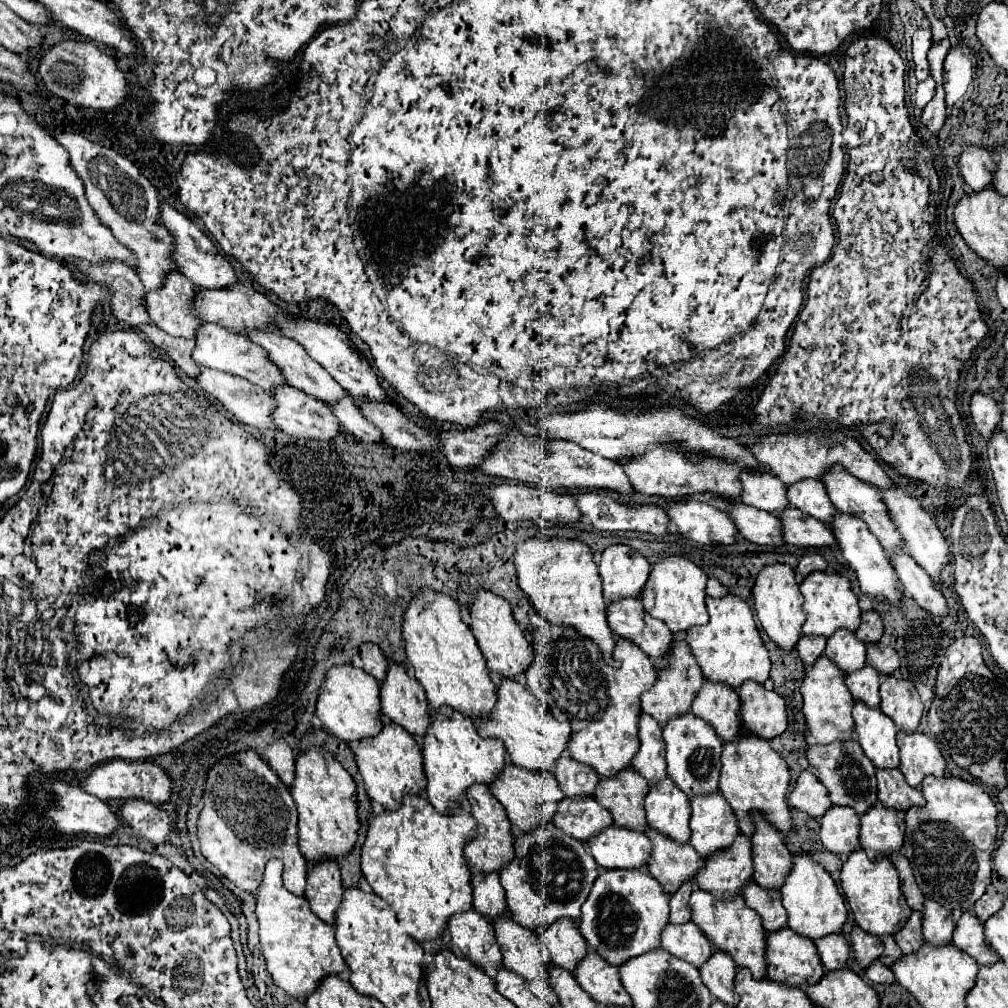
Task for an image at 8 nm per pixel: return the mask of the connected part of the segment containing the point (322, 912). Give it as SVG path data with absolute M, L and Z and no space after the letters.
M325 857L311 863L307 871L305 899L309 901L313 913L325 923L335 923L335 909L341 903L343 887L339 867L333 859Z

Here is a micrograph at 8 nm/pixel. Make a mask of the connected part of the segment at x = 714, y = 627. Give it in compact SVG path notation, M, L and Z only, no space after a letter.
M731 595L719 599L707 597L707 611L711 617L707 625L695 625L687 629L687 643L699 667L703 669L703 675L711 681L723 681L735 689L747 679L763 683L771 669L769 651L761 641L749 605L743 599Z

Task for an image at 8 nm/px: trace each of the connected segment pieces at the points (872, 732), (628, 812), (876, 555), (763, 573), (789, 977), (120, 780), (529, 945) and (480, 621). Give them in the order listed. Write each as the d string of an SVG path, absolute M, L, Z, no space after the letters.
M855 701L855 733L863 753L875 767L899 767L899 747L895 743L897 725L879 707L865 707Z
M633 767L617 773L613 779L599 779L595 799L613 815L613 821L635 831L647 827L643 797L649 791L649 783Z
M837 511L833 515L833 523L831 523L831 531L837 539L837 545L843 553L845 563L857 573L861 591L875 597L875 599L883 599L889 603L899 603L901 597L901 589L899 589L899 579L889 563L889 559L885 557L885 549L881 547L881 543L877 543L877 539L871 535L871 531L865 527L865 523L861 523L861 519L853 517L853 515L845 515L841 511Z
M787 563L765 565L755 579L751 597L753 597L753 607L757 611L757 617L765 633L771 637L771 641L775 641L783 649L793 649L801 637L801 625L805 621L805 615L801 611L803 595L799 591L799 583L795 579L793 569Z
M789 927L767 933L767 977L801 987L805 981L815 983L823 975L823 965L815 943L801 937Z
M109 761L95 767L89 777L79 781L79 787L103 801L107 799L145 799L145 801L167 801L171 795L171 779L165 771L149 761L127 763L127 761Z
M509 909L505 911L505 915L501 915L501 919L493 919L493 927L503 953L503 965L523 979L535 979L539 985L537 995L549 1005L557 1005L557 995L549 985L547 965L541 963L537 933L513 923L513 915L509 915Z
M477 591L471 607L471 629L493 675L513 677L523 673L531 665L533 649L529 647L521 627L515 623L513 607L505 597L493 595L493 591Z

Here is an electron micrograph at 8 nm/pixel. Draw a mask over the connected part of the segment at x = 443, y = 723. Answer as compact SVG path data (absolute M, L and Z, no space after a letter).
M441 707L431 711L431 725L423 735L423 769L427 777L425 795L429 803L437 811L447 811L449 803L459 803L465 789L473 783L487 783L491 785L495 775L505 765L505 745L501 739L481 739L473 719L453 711L451 707Z

